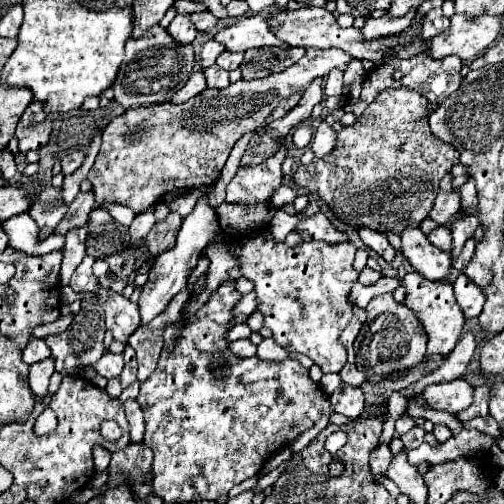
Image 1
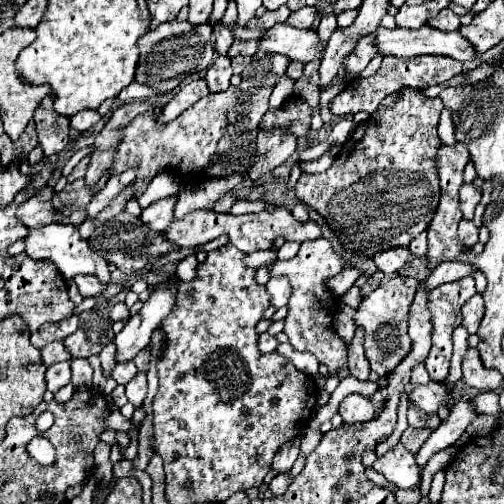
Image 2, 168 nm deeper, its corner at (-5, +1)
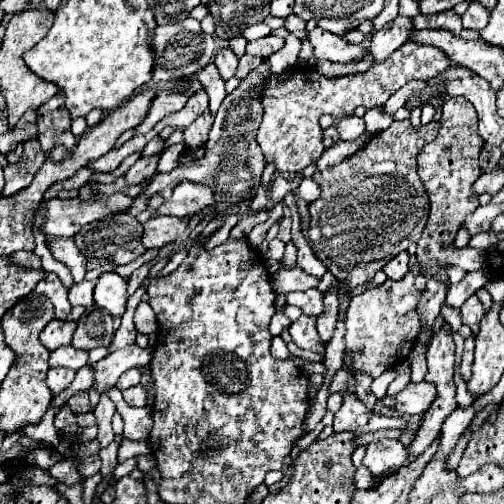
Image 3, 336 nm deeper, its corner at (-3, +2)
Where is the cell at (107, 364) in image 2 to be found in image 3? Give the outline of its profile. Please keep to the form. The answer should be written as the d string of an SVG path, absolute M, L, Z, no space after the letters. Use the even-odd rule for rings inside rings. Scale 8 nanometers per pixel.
M117 387L109 389L107 395L115 401L117 405L117 413L121 413L123 421L125 421L125 429L123 429L123 437L129 439L147 439L149 431L151 431L151 407L129 407L123 397L121 391Z

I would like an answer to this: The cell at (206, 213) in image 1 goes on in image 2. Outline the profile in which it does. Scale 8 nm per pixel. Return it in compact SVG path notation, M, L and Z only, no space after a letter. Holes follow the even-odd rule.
M167 280L159 282L155 292L143 304L143 310L137 316L131 316L125 328L115 336L113 340L113 344L117 346L115 360L117 362L133 360L151 342L153 330L159 328L161 320L171 312L173 304L175 304L175 292L171 288L171 282Z

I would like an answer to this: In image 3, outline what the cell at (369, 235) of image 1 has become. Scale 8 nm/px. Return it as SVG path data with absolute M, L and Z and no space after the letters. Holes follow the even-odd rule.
M401 251L397 257L393 257L385 267L383 267L383 273L389 277L389 279L401 279L409 269L409 253L407 251Z

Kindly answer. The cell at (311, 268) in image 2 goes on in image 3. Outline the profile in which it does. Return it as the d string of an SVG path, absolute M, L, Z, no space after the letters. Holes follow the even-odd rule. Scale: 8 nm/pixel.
M301 315L295 323L291 323L289 333L293 337L293 343L303 349L303 351L315 351L315 353L325 353L325 343L319 339L315 317Z

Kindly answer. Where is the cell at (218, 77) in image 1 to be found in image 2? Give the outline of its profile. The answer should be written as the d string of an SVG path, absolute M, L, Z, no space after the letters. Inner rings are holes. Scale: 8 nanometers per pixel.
M217 56L215 62L207 68L205 80L209 84L211 92L223 92L229 88L229 78L231 78L231 60L225 56Z

